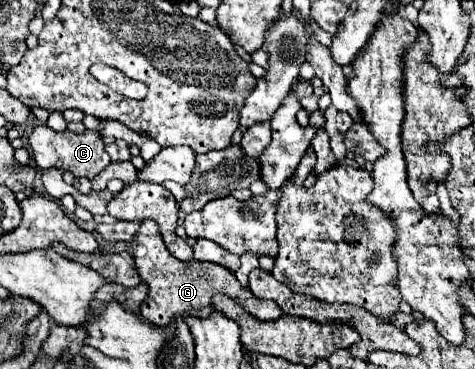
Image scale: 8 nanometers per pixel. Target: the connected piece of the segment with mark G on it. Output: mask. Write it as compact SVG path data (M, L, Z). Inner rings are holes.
M143 221L141 229L135 233L131 241L133 257L141 279L149 285L149 295L141 303L141 317L157 327L169 325L175 317L183 313L207 317L211 313L211 297L215 293L227 293L227 269L223 265L213 263L197 263L197 261L177 261L163 243L163 237L157 229L155 221Z

